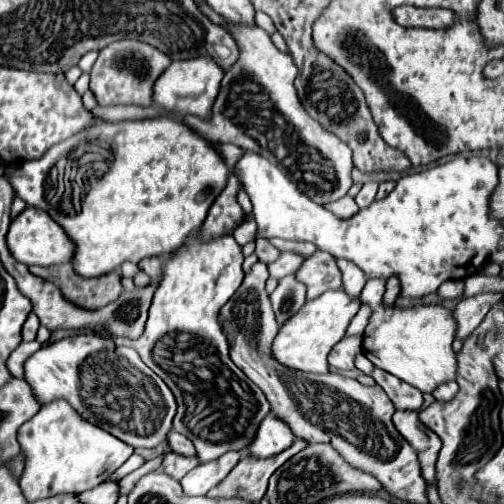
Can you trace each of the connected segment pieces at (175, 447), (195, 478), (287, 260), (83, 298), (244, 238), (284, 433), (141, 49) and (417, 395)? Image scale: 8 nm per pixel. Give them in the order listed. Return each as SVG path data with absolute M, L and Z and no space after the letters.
M174 429L168 433L168 443L170 443L172 451L178 453L178 455L188 455L188 457L196 455L196 449L194 449L194 445L190 445L190 439L188 437L182 437Z
M228 451L220 459L194 467L180 479L182 491L186 495L206 495L214 485L218 485L234 469L234 465L240 461L240 457L242 457L242 453Z
M282 252L280 258L267 265L269 276L280 279L294 274L304 262L304 257L295 253Z
M70 263L50 265L50 267L30 267L30 273L46 281L52 281L54 285L58 285L62 295L70 303L90 311L98 311L106 307L110 301L116 301L124 289L122 277L116 271L100 277L84 279L72 271Z
M254 219L242 224L234 231L234 238L240 246L244 246L249 241L253 240L257 233L257 224Z
M268 415L262 425L258 425L256 439L246 447L246 451L254 457L274 457L276 453L282 453L292 441L294 435L290 429L274 415Z
M126 39L120 43L112 43L104 47L92 67L90 73L90 89L94 91L98 105L152 105L152 85L158 79L158 75L168 67L170 57L164 53L158 53L158 49Z
M374 369L372 377L388 393L388 397L396 409L418 411L422 407L422 393L418 389L414 389L412 385L404 383L402 379L398 379L382 369Z

